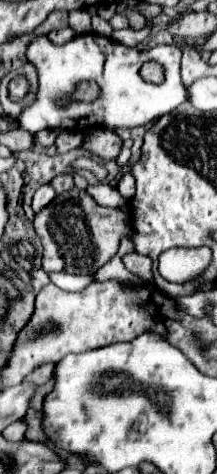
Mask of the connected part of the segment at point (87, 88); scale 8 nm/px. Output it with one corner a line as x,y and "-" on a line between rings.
80,82
74,92
76,100
96,100
98,98
98,86
94,82

